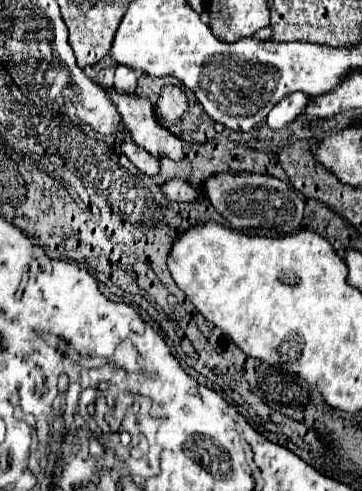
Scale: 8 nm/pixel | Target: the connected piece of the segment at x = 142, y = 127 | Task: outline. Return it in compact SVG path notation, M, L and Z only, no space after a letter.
M109 88L109 94L123 118L123 124L129 128L131 138L135 144L145 148L149 154L157 158L173 158L175 162L181 162L185 158L183 142L175 138L169 130L165 130L153 112L153 106L147 98L119 94L113 88Z

